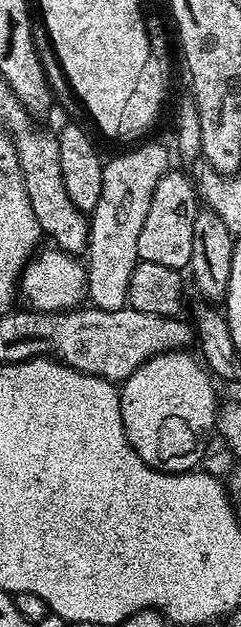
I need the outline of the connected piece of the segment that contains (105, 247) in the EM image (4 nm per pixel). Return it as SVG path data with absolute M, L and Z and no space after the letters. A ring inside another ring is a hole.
M136 144L128 148L131 149L128 153L119 153L104 164L101 199L97 199L97 207L89 214L91 230L85 250L87 297L90 304L101 311L117 311L128 304L129 281L135 265L140 262L137 239L141 236L141 227L145 227L153 191L157 191L157 183L169 172L166 147L145 144Z

